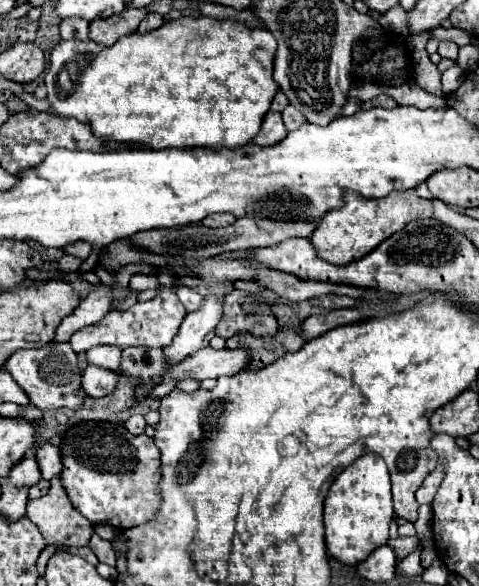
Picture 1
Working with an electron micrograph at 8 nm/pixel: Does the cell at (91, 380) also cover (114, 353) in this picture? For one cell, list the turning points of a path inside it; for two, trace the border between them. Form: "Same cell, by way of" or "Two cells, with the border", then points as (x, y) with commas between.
Two cells, with the border (90, 365), (117, 371)

